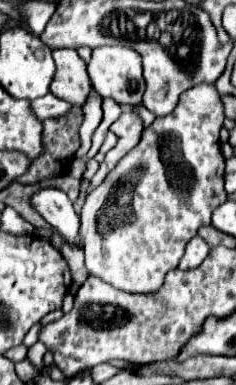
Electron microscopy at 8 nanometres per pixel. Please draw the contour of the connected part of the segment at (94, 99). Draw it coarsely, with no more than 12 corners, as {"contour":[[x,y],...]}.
{"contour":[[91,88],[81,106],[81,146],[75,156],[87,156],[91,136],[101,122],[99,92]]}

